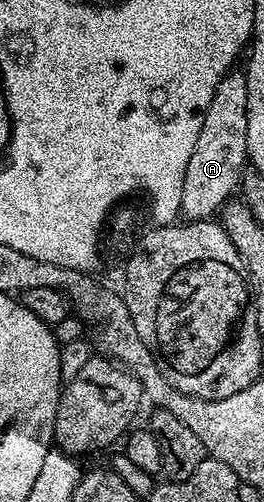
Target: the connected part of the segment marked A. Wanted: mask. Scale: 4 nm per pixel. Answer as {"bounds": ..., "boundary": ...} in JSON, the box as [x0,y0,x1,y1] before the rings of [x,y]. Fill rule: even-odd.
{"bounds":[182,69,248,221],"boundary":[[[233,69],[222,77],[218,89],[204,114],[202,129],[198,133],[198,145],[190,153],[190,165],[186,165],[186,181],[182,181],[183,218],[188,221],[208,221],[224,204],[237,194],[241,186],[246,164],[246,121],[248,120],[248,76],[243,70]]]}

